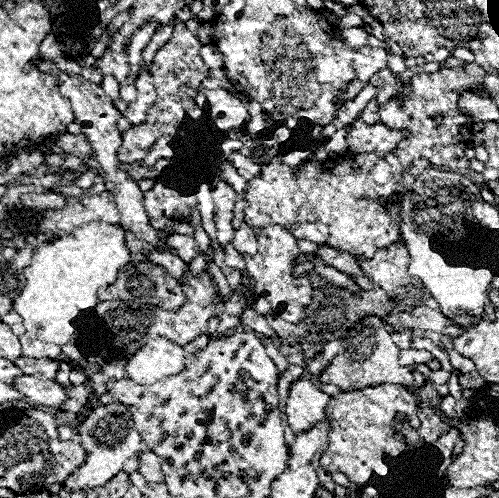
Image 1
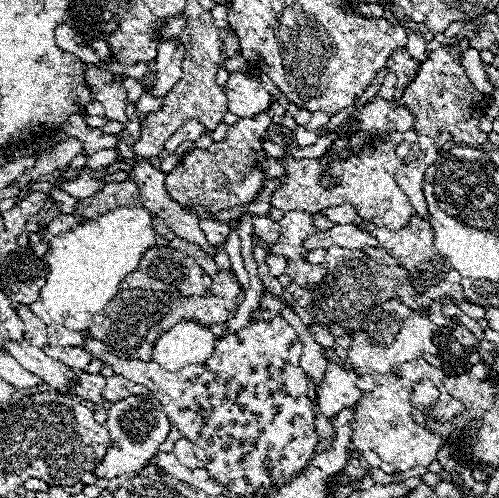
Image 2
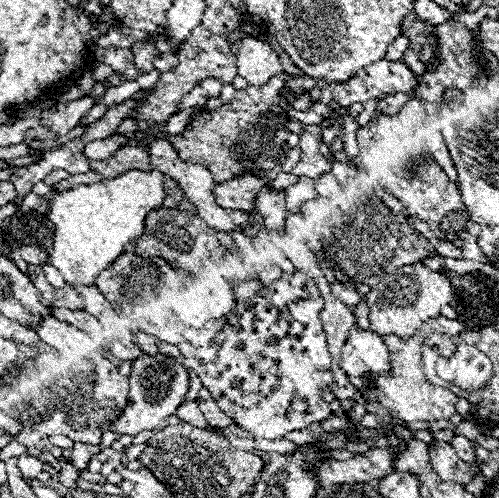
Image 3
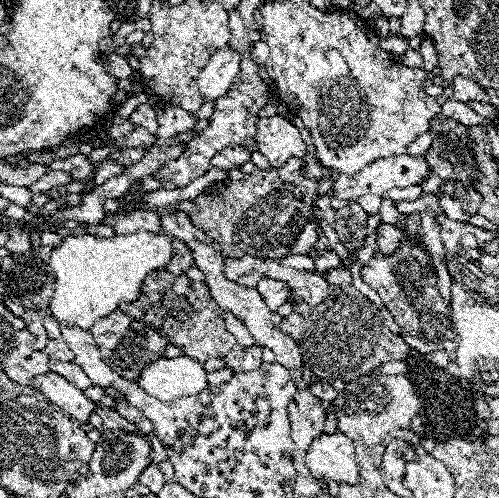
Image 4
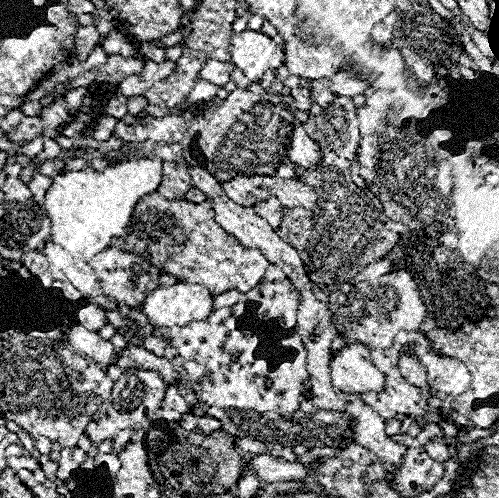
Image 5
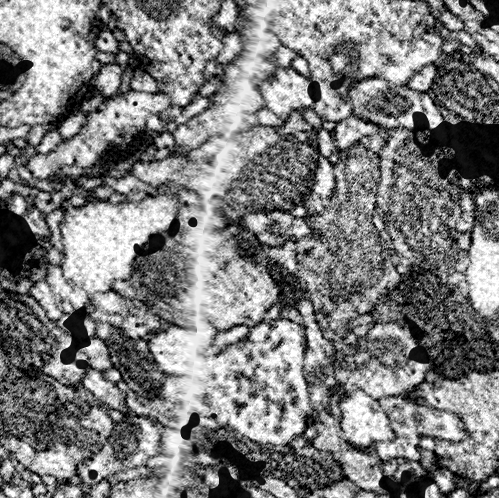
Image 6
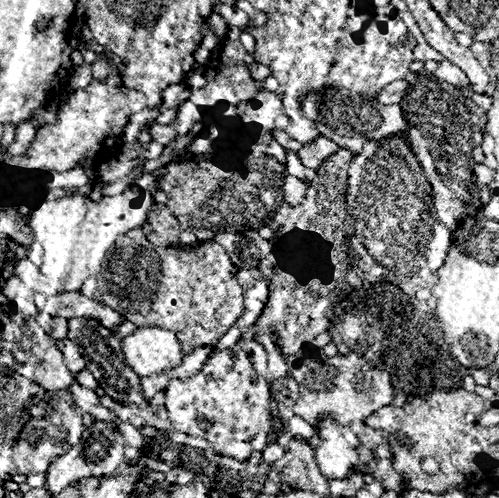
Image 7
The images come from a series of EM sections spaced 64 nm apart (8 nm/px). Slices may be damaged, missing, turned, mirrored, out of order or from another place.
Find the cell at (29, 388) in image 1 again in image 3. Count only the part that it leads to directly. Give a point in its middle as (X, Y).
(123, 347)

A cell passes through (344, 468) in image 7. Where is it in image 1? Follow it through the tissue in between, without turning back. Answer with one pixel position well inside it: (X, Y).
(306, 406)

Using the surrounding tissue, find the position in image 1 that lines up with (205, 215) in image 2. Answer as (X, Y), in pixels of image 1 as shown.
(182, 232)

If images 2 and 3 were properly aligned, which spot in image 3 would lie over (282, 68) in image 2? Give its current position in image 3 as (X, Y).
(290, 31)

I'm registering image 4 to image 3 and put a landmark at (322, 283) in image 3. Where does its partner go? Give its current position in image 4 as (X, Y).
(298, 374)

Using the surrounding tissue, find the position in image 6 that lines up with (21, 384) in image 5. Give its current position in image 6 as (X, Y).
(20, 414)

